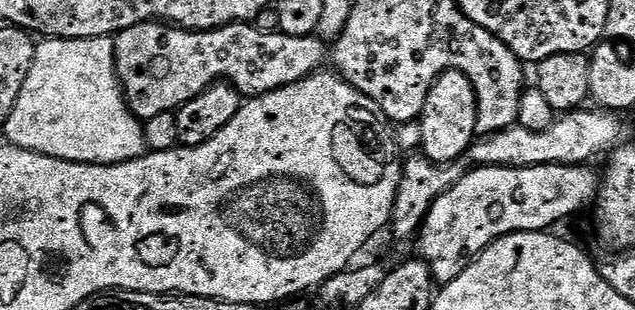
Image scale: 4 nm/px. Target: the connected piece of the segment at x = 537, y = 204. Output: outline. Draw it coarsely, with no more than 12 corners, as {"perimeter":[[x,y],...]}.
{"perimeter":[[479,166],[416,235],[435,283],[587,209],[599,171]]}

